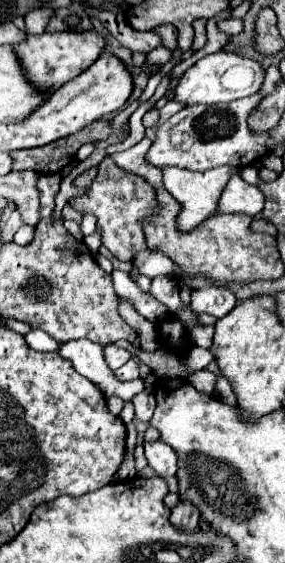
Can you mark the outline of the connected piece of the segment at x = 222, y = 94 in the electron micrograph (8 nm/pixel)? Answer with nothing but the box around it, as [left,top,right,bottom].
[173,52,265,106]

